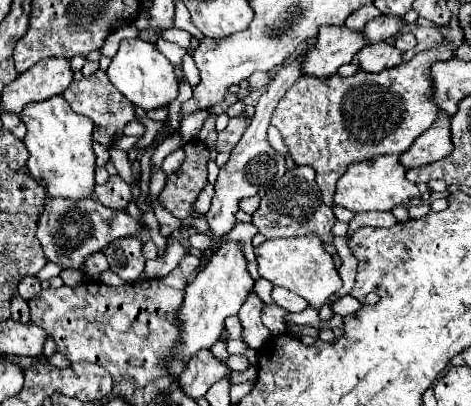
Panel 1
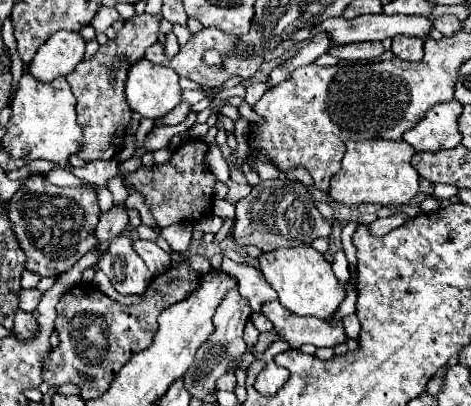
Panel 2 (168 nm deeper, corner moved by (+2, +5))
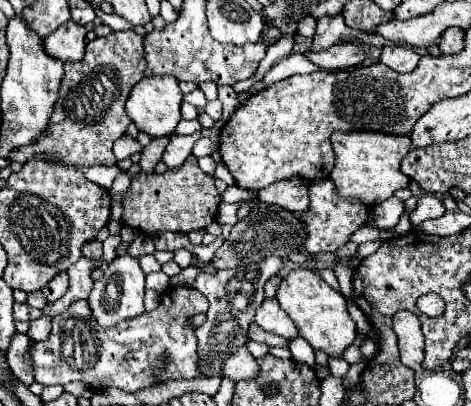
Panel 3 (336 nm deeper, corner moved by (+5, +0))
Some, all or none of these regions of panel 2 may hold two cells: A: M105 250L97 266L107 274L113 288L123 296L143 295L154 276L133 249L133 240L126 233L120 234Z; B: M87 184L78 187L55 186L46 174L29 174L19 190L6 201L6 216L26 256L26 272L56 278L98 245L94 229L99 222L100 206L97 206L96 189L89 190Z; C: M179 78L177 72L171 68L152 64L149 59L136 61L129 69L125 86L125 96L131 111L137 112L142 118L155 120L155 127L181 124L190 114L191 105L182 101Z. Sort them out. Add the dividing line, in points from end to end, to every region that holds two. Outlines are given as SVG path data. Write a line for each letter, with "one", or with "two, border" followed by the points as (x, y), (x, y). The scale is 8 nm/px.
A: one
B: one
C: two, border (181, 100), (172, 110), (155, 120)

